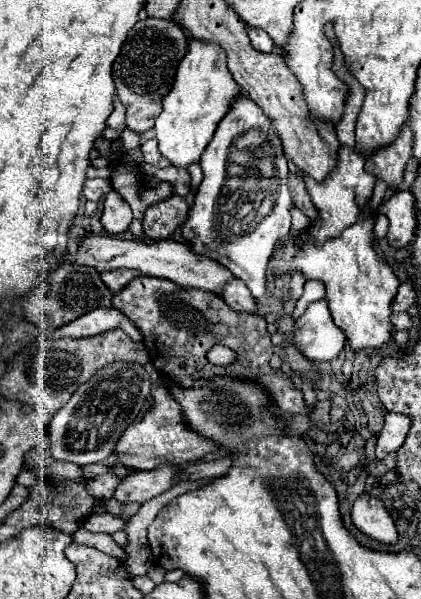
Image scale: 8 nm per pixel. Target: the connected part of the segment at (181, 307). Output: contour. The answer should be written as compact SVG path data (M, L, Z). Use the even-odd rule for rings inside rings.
M148 276L134 278L126 288L122 288L118 294L114 294L112 306L118 308L120 312L124 312L142 330L144 346L148 348L148 354L150 354L150 360L152 360L154 368L158 370L158 374L164 372L162 376L168 376L176 384L190 388L192 382L198 380L198 374L206 374L206 370L210 368L208 360L204 356L206 350L214 344L222 344L222 346L228 346L236 354L236 360L232 364L228 364L226 368L216 370L218 374L232 374L232 376L238 376L238 378L254 378L254 380L262 382L270 390L274 406L278 406L284 412L292 412L292 414L310 414L312 412L306 406L302 392L294 386L292 378L288 374L284 374L280 368L276 370L276 368L270 366L270 358L272 358L274 350L272 350L270 334L266 330L268 324L266 324L264 314L260 314L260 312L236 312L236 310L228 308L224 304L224 300L220 300L218 294L196 290L196 288L180 288L180 286L172 284L170 280L158 280L158 278L152 278L152 276L150 278ZM280 380L288 384L282 390L280 390Z

